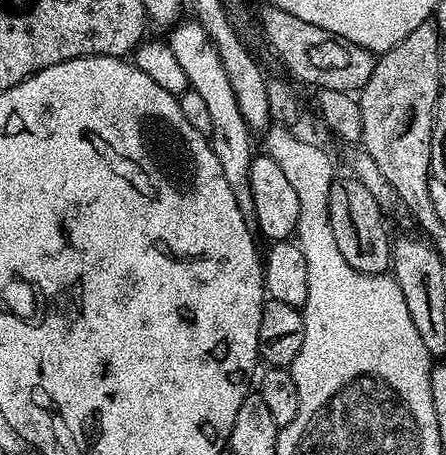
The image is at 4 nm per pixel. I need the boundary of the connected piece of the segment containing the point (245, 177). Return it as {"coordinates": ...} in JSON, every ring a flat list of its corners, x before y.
{"coordinates":[[195,19,181,20,171,30,167,42,174,51,178,64,182,66,182,71,186,71,189,86,194,91,198,91,198,95,202,95,202,100,206,102,206,112,210,114,212,150,214,155,218,155,222,175,226,175,226,183,230,183,230,189,234,191,234,199,242,215,249,223,255,222,254,195,250,187,250,163,254,156,252,137,254,135,246,119,242,119,242,111,238,111,238,99,234,99,234,87,230,87,226,67,222,67,222,59,218,59,218,51,214,43]]}

